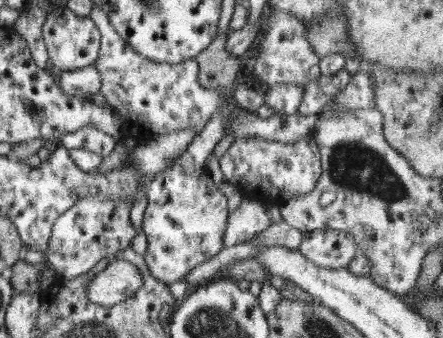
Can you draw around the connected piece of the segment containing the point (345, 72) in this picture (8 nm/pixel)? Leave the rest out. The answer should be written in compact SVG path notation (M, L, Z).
M343 67L334 75L319 75L313 82L307 83L298 107L298 113L304 116L318 114L350 82L351 67Z

